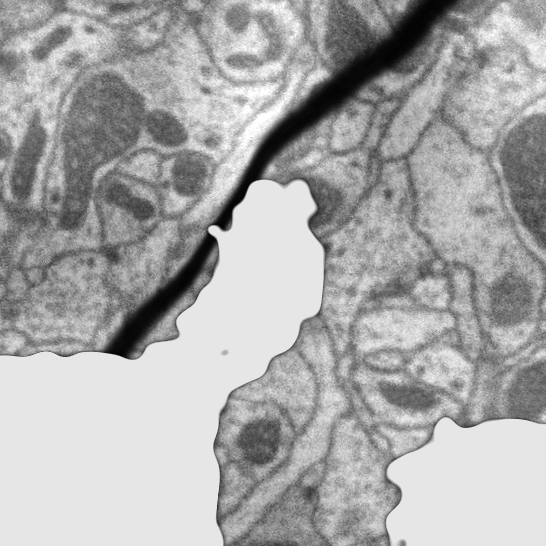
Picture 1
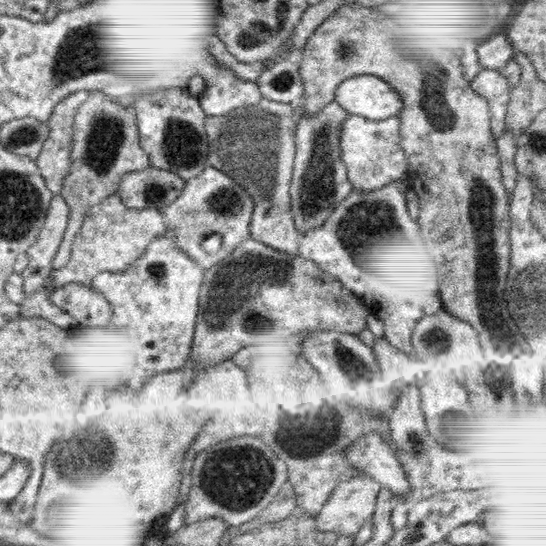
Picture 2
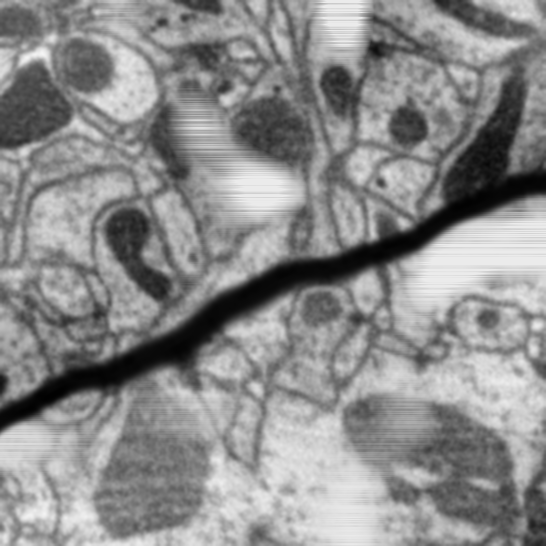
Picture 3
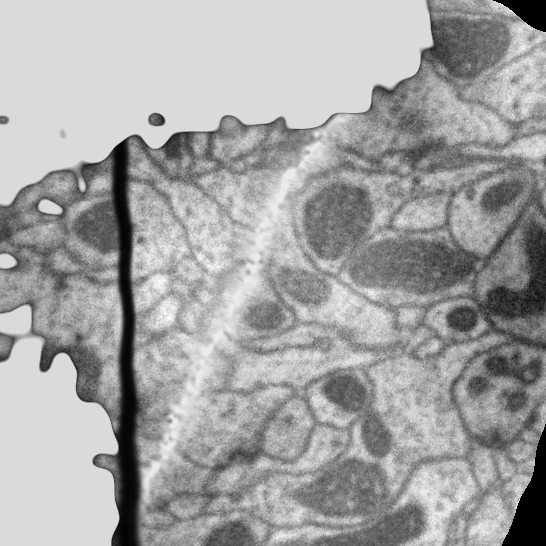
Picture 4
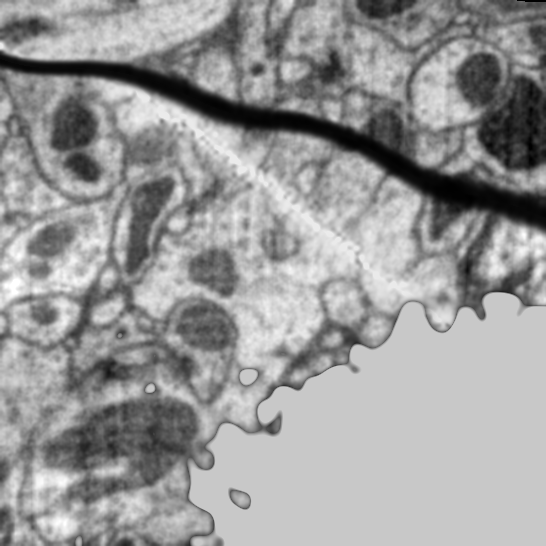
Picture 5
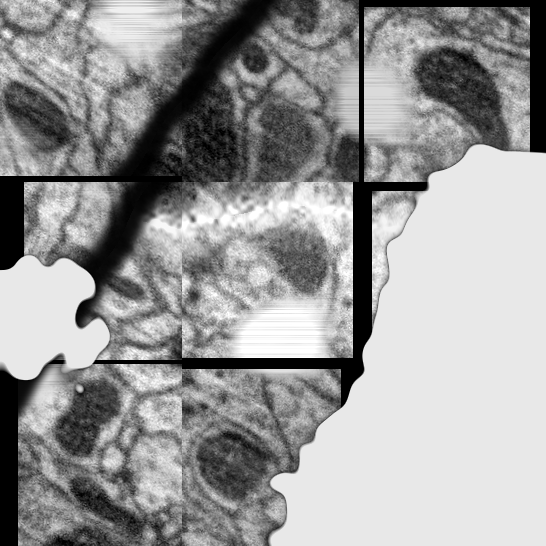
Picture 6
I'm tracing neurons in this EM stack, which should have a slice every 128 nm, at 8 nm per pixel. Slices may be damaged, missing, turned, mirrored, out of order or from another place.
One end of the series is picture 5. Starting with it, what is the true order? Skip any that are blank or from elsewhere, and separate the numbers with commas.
5, 3, 1, 4, 6, 2

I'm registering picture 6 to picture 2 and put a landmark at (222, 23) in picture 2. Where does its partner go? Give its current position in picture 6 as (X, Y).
(330, 17)

